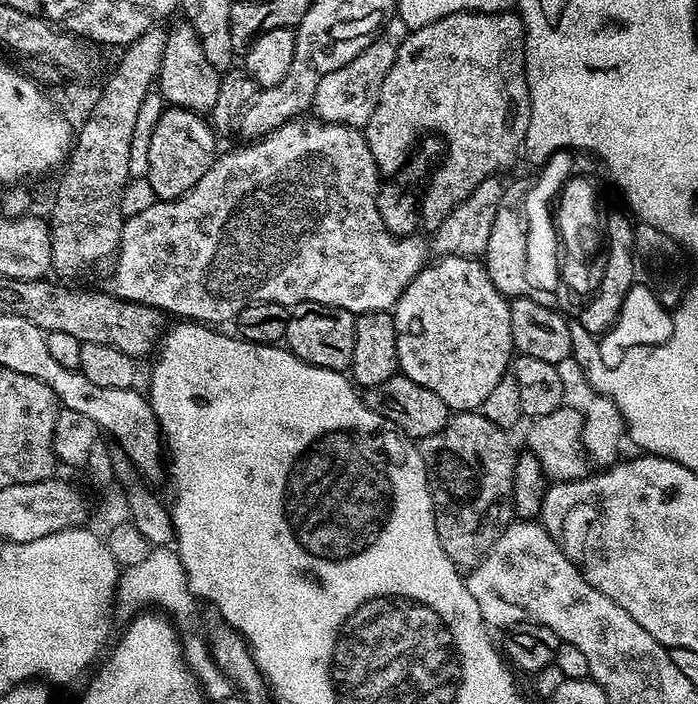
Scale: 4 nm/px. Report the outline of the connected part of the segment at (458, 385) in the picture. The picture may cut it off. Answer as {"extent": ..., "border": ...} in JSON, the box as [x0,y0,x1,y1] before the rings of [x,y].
{"extent":[392,256,514,412],"border":[[[441,256],[435,261],[437,264],[429,263],[421,268],[420,272],[406,286],[404,293],[398,298],[396,307],[392,312],[394,326],[396,327],[396,337],[398,338],[398,362],[400,372],[409,376],[418,386],[426,386],[426,390],[434,390],[442,402],[446,402],[449,410],[456,412],[471,412],[480,410],[490,393],[494,391],[500,379],[509,371],[514,359],[514,349],[512,347],[512,331],[510,330],[510,310],[509,301],[496,289],[494,282],[490,282],[490,274],[485,270],[483,263],[479,259],[470,256]]]}

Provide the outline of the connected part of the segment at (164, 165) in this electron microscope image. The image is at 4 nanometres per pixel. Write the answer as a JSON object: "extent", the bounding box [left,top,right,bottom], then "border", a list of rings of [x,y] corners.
{"extent":[146,107,218,200],"border":[[[165,107],[158,118],[158,126],[154,126],[154,134],[150,136],[146,183],[152,187],[153,197],[156,200],[179,200],[185,196],[200,181],[202,174],[212,168],[218,155],[216,143],[218,137],[201,113],[191,112],[188,108]]]}

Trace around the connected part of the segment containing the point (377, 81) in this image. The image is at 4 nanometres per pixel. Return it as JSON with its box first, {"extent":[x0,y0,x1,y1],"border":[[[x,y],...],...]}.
{"extent":[311,19,410,129],"border":[[[389,19],[385,23],[373,39],[372,44],[366,46],[366,50],[362,50],[362,54],[358,54],[358,58],[354,58],[354,62],[346,62],[346,66],[334,70],[334,74],[326,74],[326,78],[322,78],[322,82],[318,82],[318,94],[314,94],[314,102],[311,107],[315,119],[322,120],[326,124],[345,124],[348,128],[358,129],[363,129],[364,125],[370,122],[370,114],[374,114],[374,110],[378,106],[378,94],[382,94],[382,82],[386,82],[386,74],[390,74],[390,66],[394,66],[394,58],[398,58],[398,50],[402,50],[402,42],[406,42],[410,31],[407,19],[396,19]]]}

